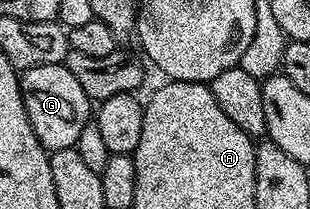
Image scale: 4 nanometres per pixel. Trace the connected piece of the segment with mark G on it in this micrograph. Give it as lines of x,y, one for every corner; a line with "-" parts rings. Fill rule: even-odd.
66,64
26,69
21,73
19,86
29,123
43,148
48,151
73,149
77,143
77,135
81,135
81,127
85,127
92,120
93,103
85,95
81,83
73,79

